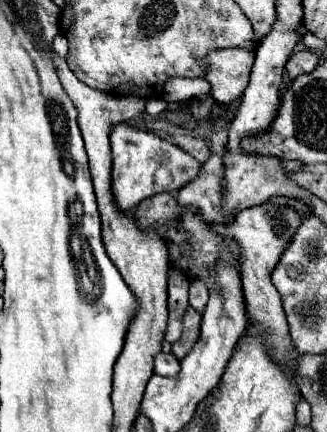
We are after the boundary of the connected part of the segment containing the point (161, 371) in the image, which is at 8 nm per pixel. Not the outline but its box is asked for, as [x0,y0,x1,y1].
[156,353,180,375]

